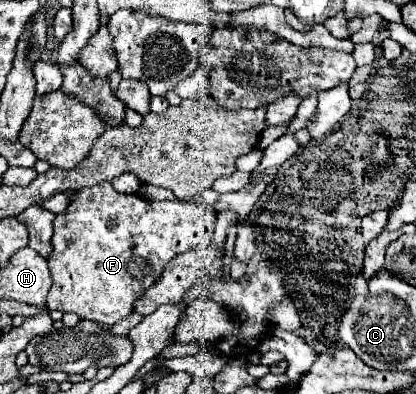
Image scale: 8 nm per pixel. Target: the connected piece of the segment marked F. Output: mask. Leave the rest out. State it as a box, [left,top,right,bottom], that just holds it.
[47,182,215,326]

